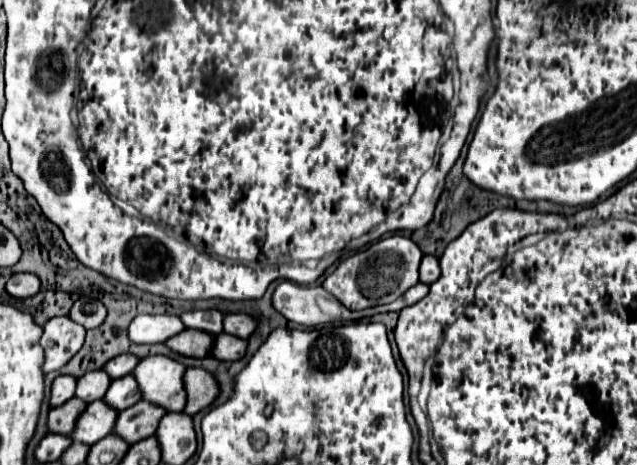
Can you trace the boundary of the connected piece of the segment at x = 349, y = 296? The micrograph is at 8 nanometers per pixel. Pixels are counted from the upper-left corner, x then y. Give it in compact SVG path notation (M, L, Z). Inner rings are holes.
M393 235L387 239L379 239L367 249L343 259L337 269L327 275L327 279L323 281L323 289L329 291L335 299L339 299L347 309L367 309L375 305L385 305L401 297L415 283L419 283L421 257L423 253L419 251L419 247L407 237Z

